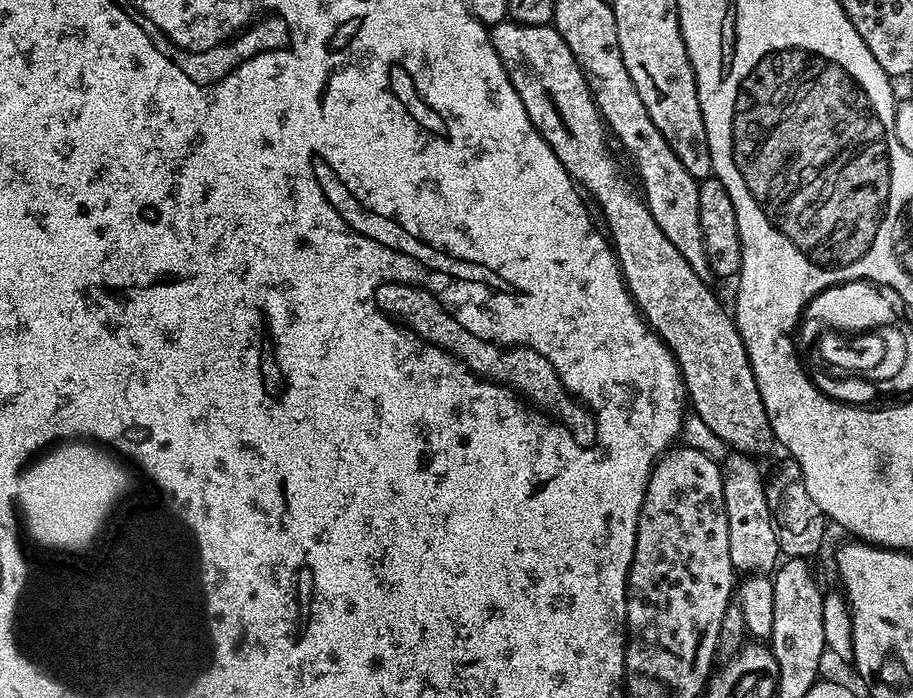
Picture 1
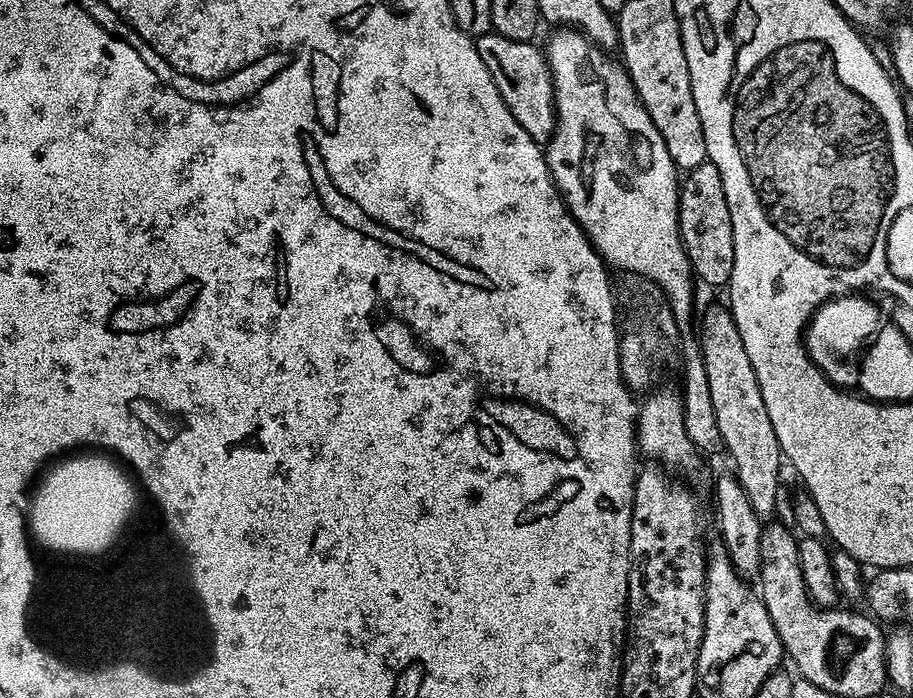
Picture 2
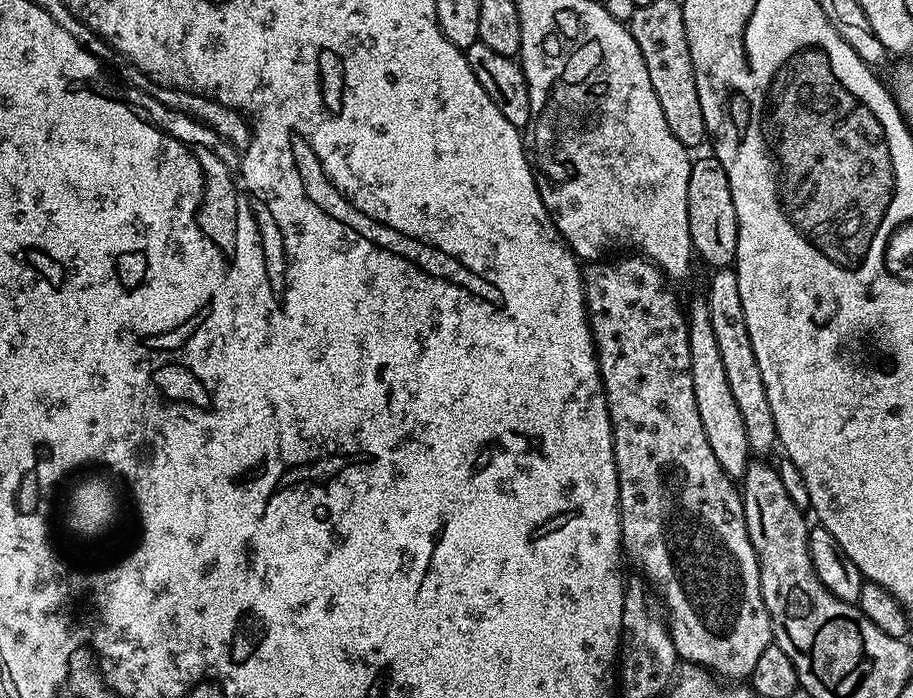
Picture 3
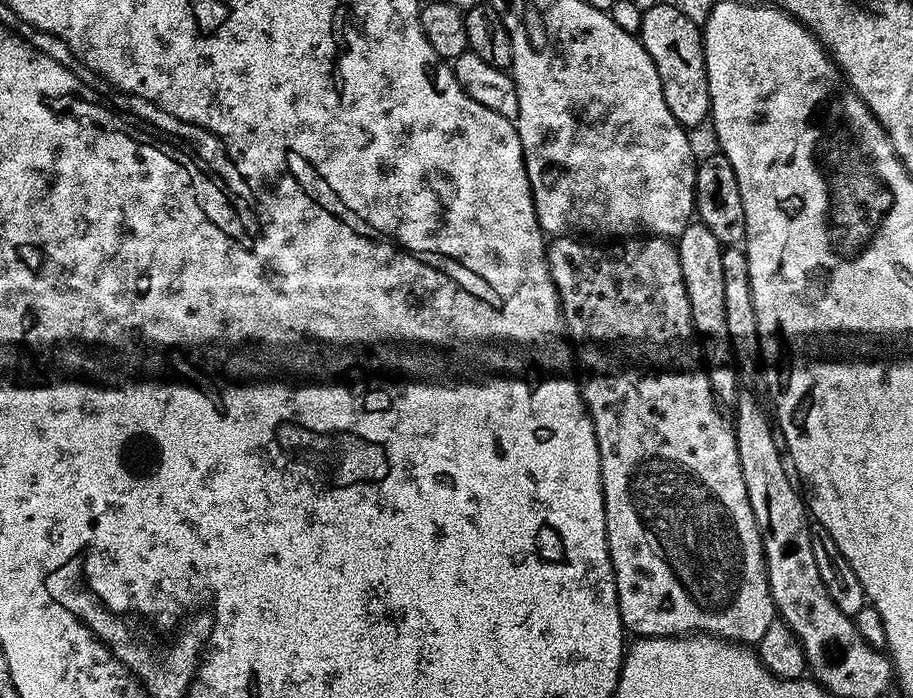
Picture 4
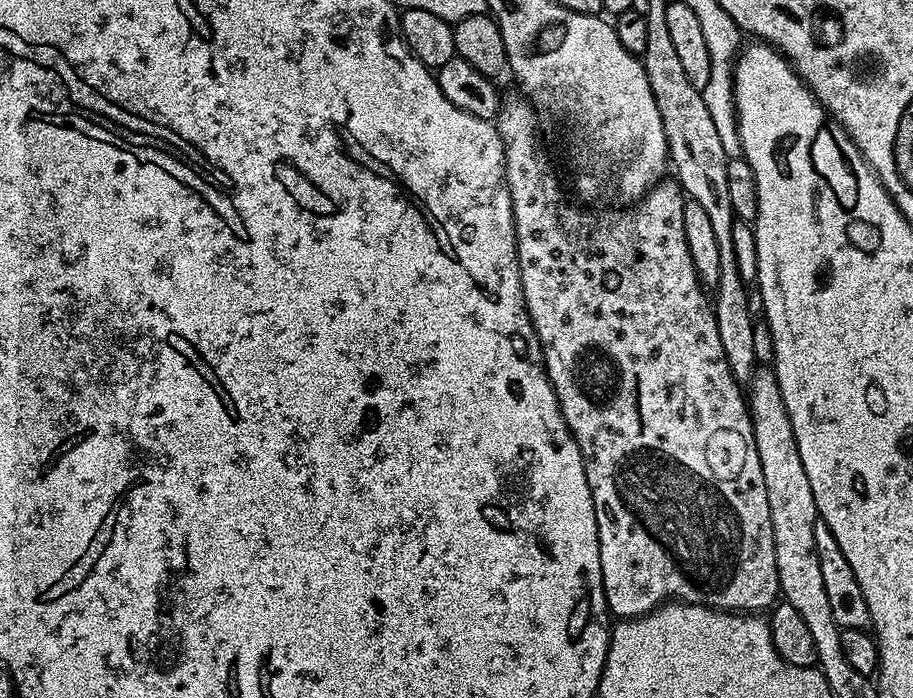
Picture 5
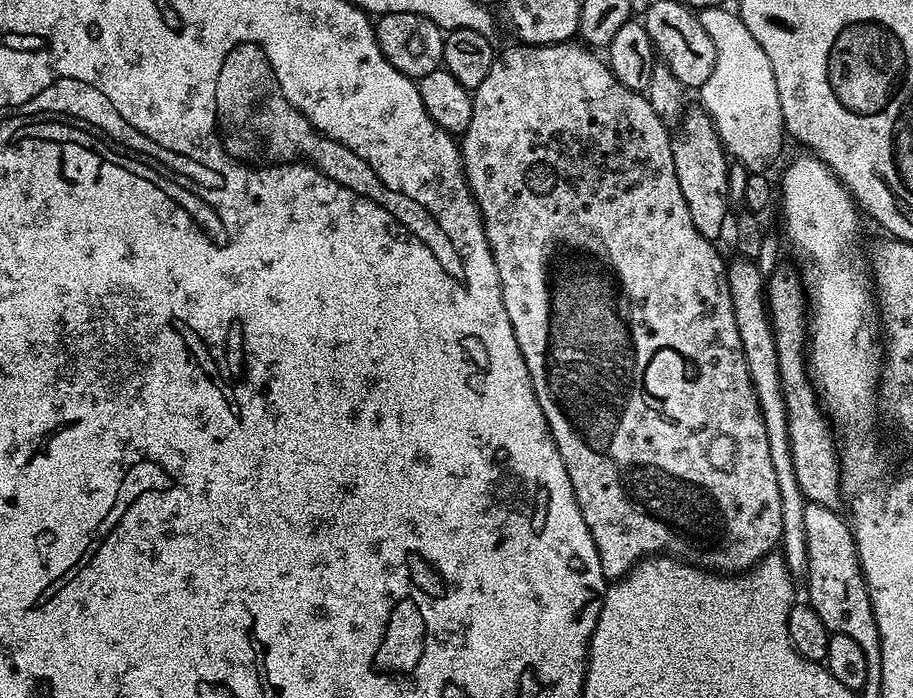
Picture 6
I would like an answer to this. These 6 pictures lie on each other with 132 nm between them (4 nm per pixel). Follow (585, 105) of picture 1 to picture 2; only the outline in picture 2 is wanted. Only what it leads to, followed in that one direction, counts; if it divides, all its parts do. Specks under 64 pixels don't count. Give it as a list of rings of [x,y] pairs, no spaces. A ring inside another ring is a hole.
[[[494,31],[485,36],[475,37],[478,58],[490,70],[490,78],[494,78],[494,86],[498,86],[498,94],[502,94],[502,102],[514,114],[514,118],[538,142],[547,142],[552,138],[556,128],[556,87],[552,85],[552,71],[548,69],[548,57],[535,47],[535,43],[514,38],[502,38]]]

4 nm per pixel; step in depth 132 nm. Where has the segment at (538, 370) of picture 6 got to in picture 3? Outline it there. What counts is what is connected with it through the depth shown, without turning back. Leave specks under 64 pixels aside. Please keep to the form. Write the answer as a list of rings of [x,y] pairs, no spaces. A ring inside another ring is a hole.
[[[639,254],[625,256],[628,257],[618,261],[617,264],[592,262],[583,269],[584,300],[588,303],[588,325],[592,328],[592,341],[596,344],[600,377],[604,383],[604,393],[608,399],[608,409],[612,419],[612,437],[620,487],[620,543],[627,559],[629,556],[645,572],[643,575],[647,583],[658,593],[666,609],[668,629],[672,635],[677,657],[688,664],[698,664],[702,668],[709,669],[725,681],[744,682],[751,677],[762,650],[766,650],[766,646],[770,646],[774,641],[772,616],[766,610],[766,602],[762,598],[758,558],[750,542],[750,534],[746,530],[742,492],[732,477],[726,474],[726,470],[722,470],[718,458],[714,458],[714,450],[710,450],[710,442],[706,442],[706,430],[702,430],[702,418],[698,418],[698,402],[694,402],[694,378],[690,374],[690,342],[685,309],[682,306],[680,309],[680,304],[672,293],[673,285],[658,265],[645,260]]]

